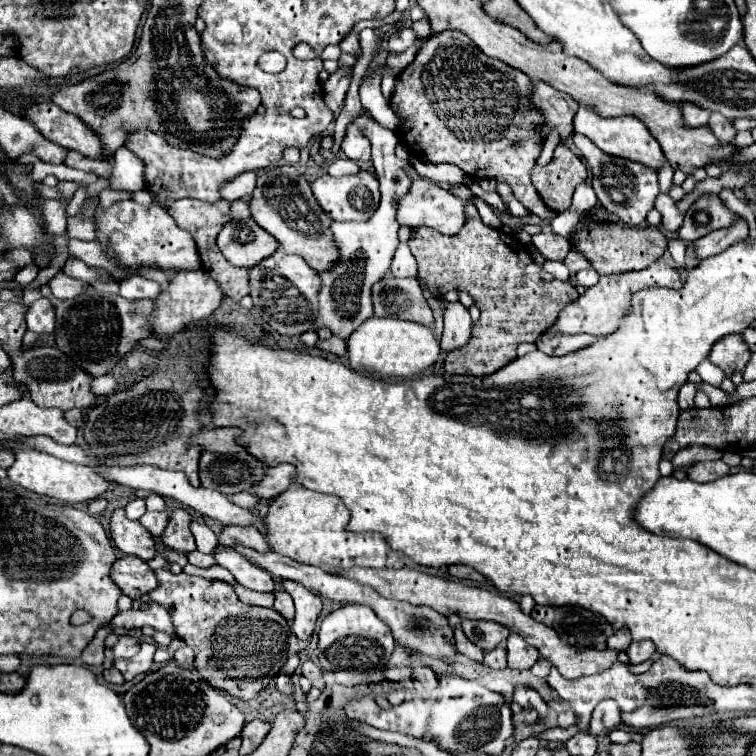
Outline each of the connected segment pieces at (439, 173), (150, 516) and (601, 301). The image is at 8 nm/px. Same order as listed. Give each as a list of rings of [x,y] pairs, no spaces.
[[[410,156],[412,168],[418,172],[418,176],[428,178],[432,182],[446,182],[446,184],[466,184],[468,176],[452,166],[452,164],[428,164],[428,160],[420,160],[418,156]]]
[[[146,512],[138,520],[152,536],[160,536],[168,524],[168,512]]]
[[[662,260],[652,262],[648,268],[644,268],[640,272],[622,272],[622,274],[602,276],[596,286],[586,288],[586,292],[582,296],[578,296],[578,300],[568,304],[558,314],[554,326],[546,334],[550,338],[564,336],[564,334],[592,334],[592,336],[612,334],[618,328],[618,322],[622,320],[624,312],[628,310],[632,294],[642,288],[650,288],[650,286],[666,286],[666,288],[678,290],[678,288],[682,288],[682,282],[678,278],[678,270],[674,270],[672,266],[668,266]]]

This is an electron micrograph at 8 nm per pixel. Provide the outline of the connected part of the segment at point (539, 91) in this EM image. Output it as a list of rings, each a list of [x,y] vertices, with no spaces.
[[[534,82],[532,102],[546,118],[546,122],[542,126],[544,136],[550,130],[558,130],[560,138],[564,142],[574,132],[572,120],[574,120],[574,116],[578,112],[578,102],[572,96],[552,88],[546,82]]]

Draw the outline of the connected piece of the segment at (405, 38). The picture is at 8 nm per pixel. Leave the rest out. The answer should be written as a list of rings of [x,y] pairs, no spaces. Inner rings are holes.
[[[408,26],[398,28],[396,32],[392,32],[388,36],[388,52],[404,52],[406,48],[410,48],[410,44],[416,40],[416,32]]]

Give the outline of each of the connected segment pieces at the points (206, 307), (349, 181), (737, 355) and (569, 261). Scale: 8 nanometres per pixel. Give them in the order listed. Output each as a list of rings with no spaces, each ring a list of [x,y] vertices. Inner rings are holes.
[[[198,268],[196,272],[176,272],[170,278],[168,288],[162,290],[162,294],[154,300],[156,308],[150,314],[150,328],[158,336],[172,336],[192,322],[210,318],[214,314],[214,310],[220,306],[222,296],[224,296],[224,292],[222,292],[220,284],[212,276],[208,276],[202,268]]]
[[[360,170],[358,174],[340,176],[340,178],[332,178],[332,176],[324,174],[312,184],[312,192],[314,192],[316,200],[320,202],[320,206],[324,208],[324,212],[336,222],[368,220],[380,204],[380,184],[378,184],[376,176],[368,170]]]
[[[730,334],[726,338],[720,340],[720,344],[716,344],[708,356],[710,362],[714,362],[716,366],[720,366],[726,376],[734,374],[734,372],[742,372],[744,366],[750,360],[750,348],[746,346],[742,334]]]
[[[570,250],[570,254],[566,256],[564,264],[570,268],[570,272],[572,272],[572,274],[576,274],[578,270],[582,270],[582,268],[588,268],[588,266],[590,266],[590,264],[588,264],[588,260],[584,260],[584,256],[580,256],[580,252],[576,252],[576,250]]]

